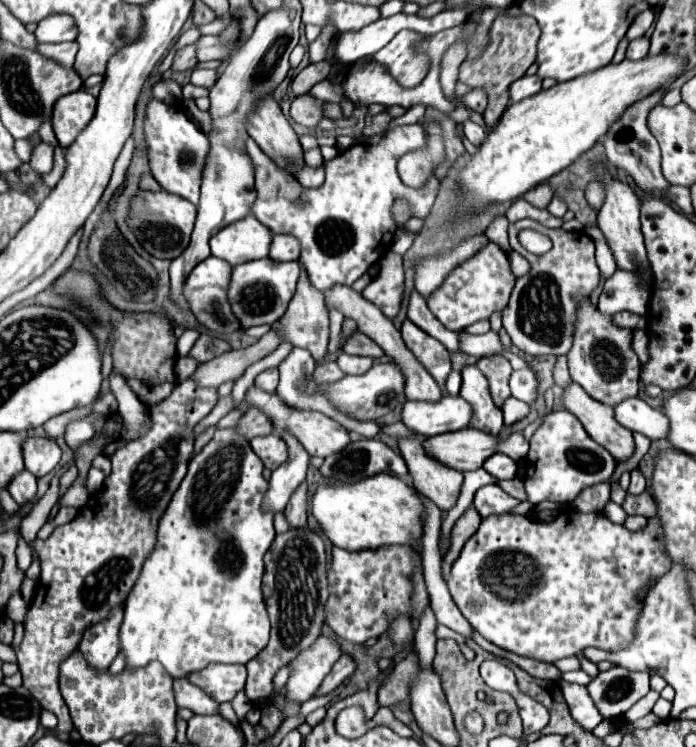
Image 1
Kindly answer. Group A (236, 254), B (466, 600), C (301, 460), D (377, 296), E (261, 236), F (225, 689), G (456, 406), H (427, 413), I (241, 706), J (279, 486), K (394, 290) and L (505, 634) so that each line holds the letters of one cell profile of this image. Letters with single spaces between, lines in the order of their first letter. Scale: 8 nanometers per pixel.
A E
B L
C J
D K
F
G H
I

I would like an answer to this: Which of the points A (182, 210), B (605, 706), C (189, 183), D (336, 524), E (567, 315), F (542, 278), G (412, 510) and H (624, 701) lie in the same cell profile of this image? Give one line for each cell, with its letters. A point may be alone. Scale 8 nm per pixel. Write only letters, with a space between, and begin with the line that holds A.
A
B H
C
D G
E F

